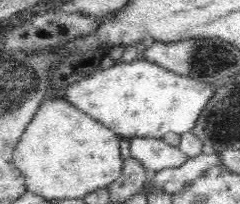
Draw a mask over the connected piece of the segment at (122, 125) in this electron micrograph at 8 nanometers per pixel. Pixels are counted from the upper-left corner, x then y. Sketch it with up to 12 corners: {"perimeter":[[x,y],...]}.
{"perimeter":[[143,58],[64,92],[121,138],[192,131],[217,85]]}

